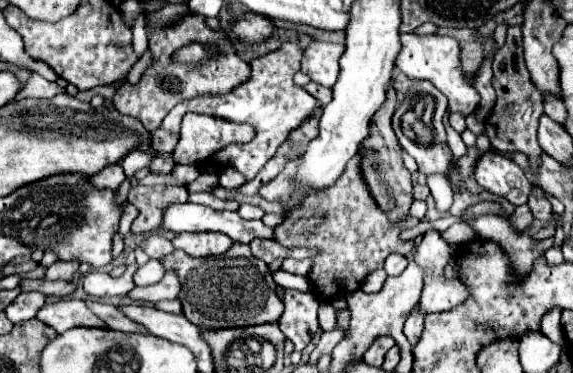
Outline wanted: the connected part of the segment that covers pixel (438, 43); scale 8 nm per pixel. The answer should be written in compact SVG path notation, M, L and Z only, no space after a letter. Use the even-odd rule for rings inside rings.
M402 34L402 50L396 58L396 66L412 80L430 80L448 100L450 112L460 112L462 116L472 114L480 104L480 94L474 88L474 74L466 76L460 64L460 44L450 36L416 36L416 34Z

